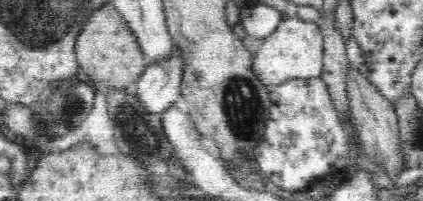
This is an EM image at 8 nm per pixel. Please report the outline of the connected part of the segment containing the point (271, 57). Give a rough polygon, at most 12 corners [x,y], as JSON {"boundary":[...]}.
{"boundary":[[300,17],[261,40],[253,69],[266,88],[321,76],[324,34]]}

